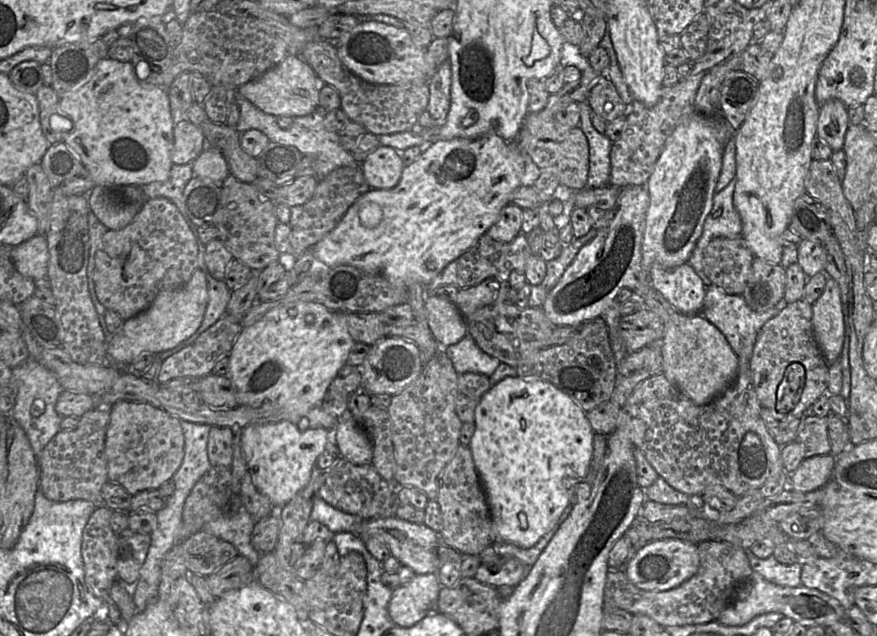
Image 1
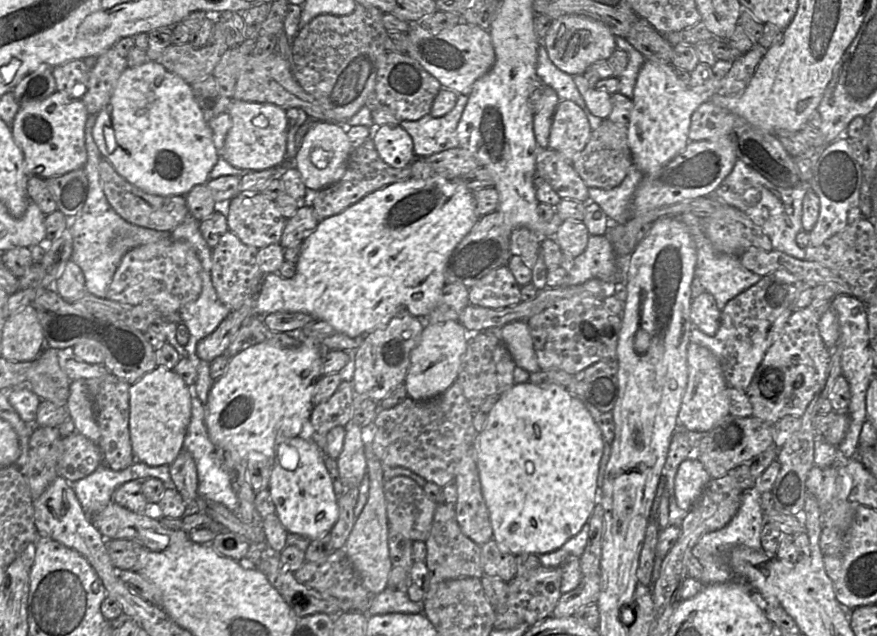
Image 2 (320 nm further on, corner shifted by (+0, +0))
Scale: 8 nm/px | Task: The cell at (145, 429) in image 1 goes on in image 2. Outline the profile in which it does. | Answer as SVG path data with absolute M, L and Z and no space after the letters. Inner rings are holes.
M79 432L63 437L57 472L68 482L88 476L101 463L102 450L97 441L92 441Z

